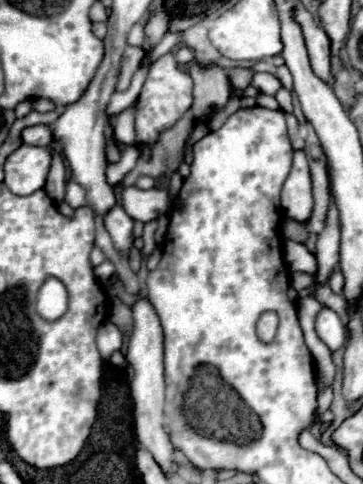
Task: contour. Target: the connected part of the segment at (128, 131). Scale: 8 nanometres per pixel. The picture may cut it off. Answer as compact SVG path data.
M136 102L126 108L124 112L118 114L118 120L116 120L116 140L124 142L124 144L130 144L130 146L136 146L136 148L144 148L146 144L140 144L136 140L136 128L134 128L134 118L136 118Z

